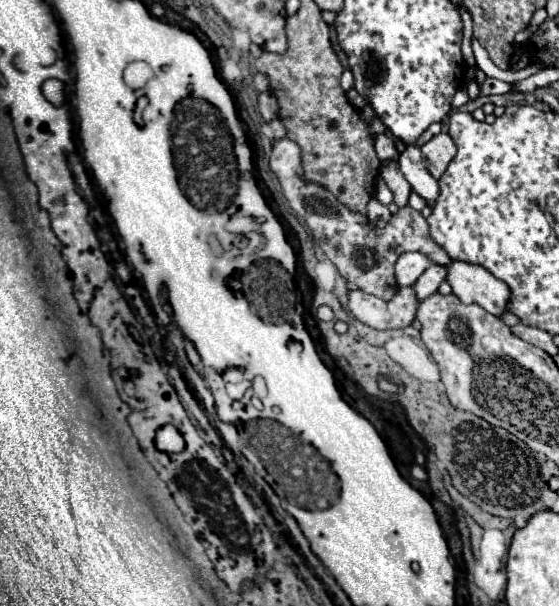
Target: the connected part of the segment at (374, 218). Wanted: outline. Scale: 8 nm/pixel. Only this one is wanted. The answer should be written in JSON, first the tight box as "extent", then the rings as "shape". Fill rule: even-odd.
{"extent":[367,197,391,227],"shape":[[[373,197],[373,199],[369,201],[369,205],[367,205],[367,217],[369,217],[369,221],[371,221],[373,225],[385,227],[387,221],[391,219],[391,213],[389,213],[389,209],[387,209],[385,205],[381,205],[381,203]]]}

